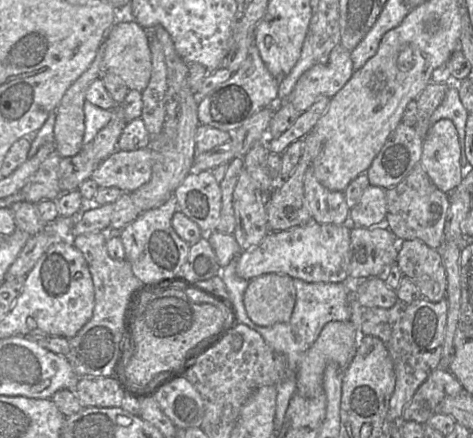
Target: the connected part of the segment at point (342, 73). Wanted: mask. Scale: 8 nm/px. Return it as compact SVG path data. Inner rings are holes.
M339 44L330 53L327 63L317 63L301 75L285 101L290 102L299 112L305 112L319 98L335 96L353 73L351 51Z

